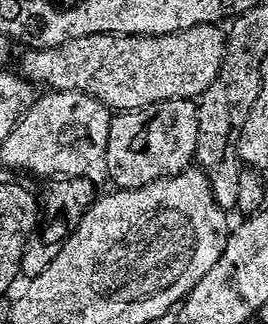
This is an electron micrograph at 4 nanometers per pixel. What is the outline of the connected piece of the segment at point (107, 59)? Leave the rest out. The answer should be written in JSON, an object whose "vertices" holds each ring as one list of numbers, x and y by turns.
{"vertices":[[208,22,170,34,92,34,69,38,62,46,26,49,19,70,38,87,87,92,113,112,138,110,172,98,196,99,215,80,223,64,227,34,221,28]]}

